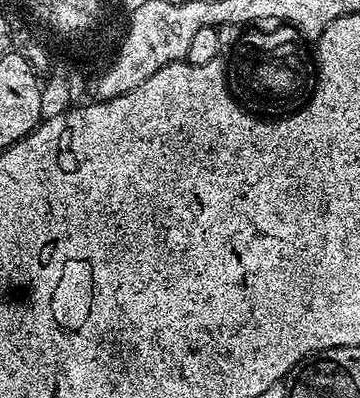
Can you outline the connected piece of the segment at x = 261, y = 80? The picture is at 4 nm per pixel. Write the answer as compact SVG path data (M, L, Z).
M267 32L260 34L259 44L263 48L268 47L267 52L251 52L247 60L240 64L238 55L226 57L227 87L231 89L231 94L239 101L239 105L254 116L290 116L311 99L317 79L316 65L307 61L307 52L303 48L287 48L282 52L277 45L271 44L271 36Z

